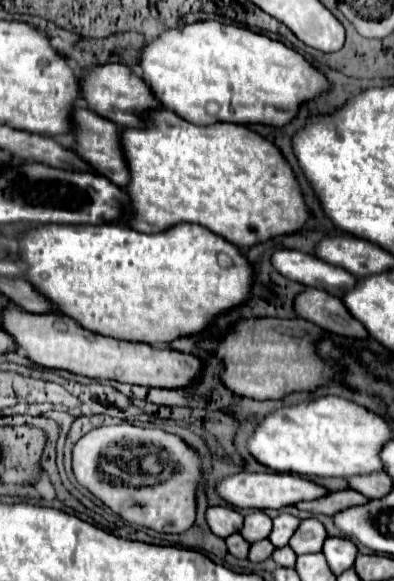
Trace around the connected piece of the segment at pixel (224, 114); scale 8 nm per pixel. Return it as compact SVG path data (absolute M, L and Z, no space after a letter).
M214 20L180 24L180 28L168 30L160 38L150 40L140 56L140 68L142 78L150 84L152 92L164 108L170 108L184 120L200 126L232 122L282 128L298 116L298 110L304 102L314 100L332 88L330 80L296 50L290 50L282 42L270 40L268 36L238 26L226 26Z

